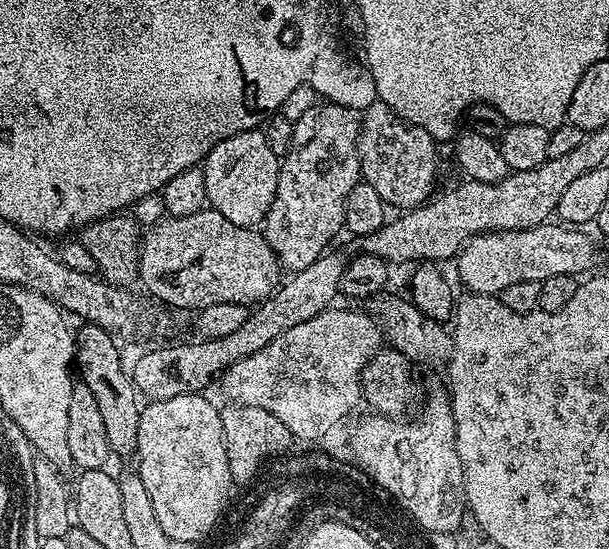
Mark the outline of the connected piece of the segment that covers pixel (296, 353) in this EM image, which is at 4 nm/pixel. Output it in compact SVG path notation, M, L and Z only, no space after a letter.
M330 309L311 317L311 321L303 321L303 325L295 325L275 337L275 341L259 349L259 353L251 353L246 359L232 363L219 379L222 389L230 395L228 398L267 409L267 413L275 413L275 417L279 417L279 421L291 429L294 440L302 436L320 435L356 402L357 371L377 344L377 332L372 323L361 318L361 315L352 315L349 309L339 310Z

